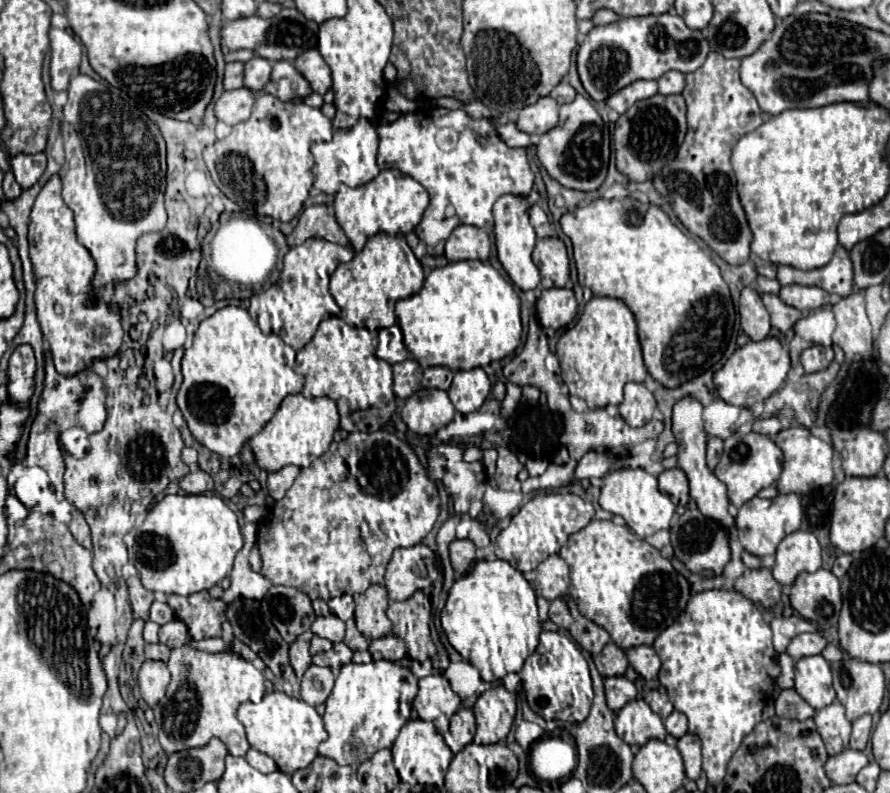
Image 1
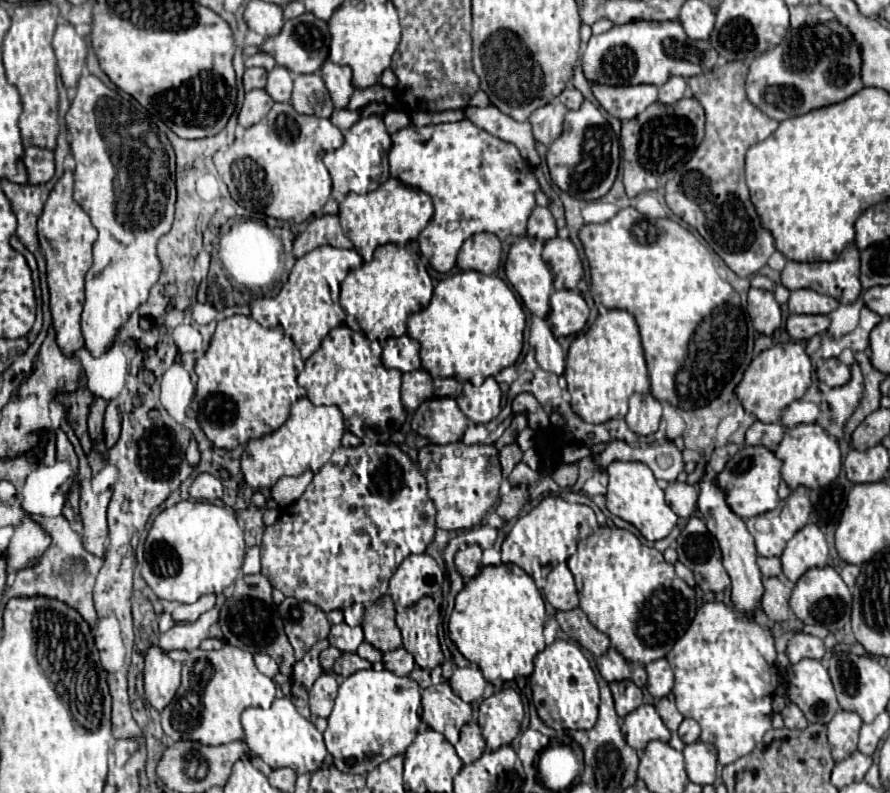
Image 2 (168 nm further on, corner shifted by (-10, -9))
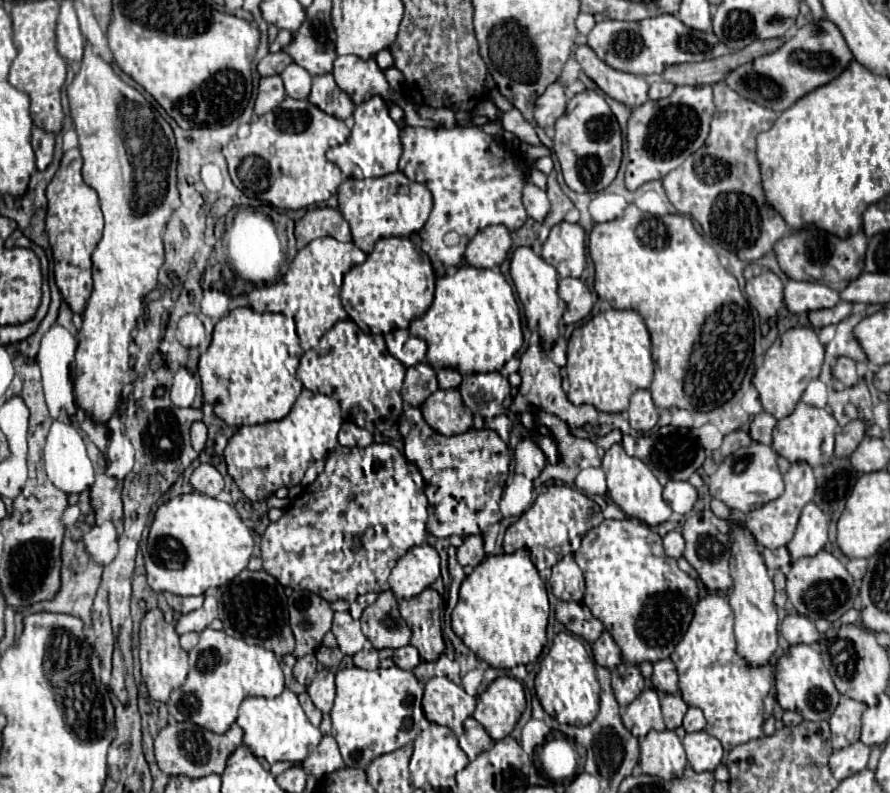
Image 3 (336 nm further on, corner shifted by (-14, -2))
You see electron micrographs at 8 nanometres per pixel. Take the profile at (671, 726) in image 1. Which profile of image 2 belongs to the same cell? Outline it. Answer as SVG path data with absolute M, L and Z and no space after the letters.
M684 718L684 722L678 728L678 736L682 738L684 744L696 742L700 738L700 726L698 726L698 722L694 722L692 718Z

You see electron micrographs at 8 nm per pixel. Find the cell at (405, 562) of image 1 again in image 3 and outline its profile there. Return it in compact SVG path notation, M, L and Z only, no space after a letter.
M418 545L398 559L388 583L398 599L410 599L430 587L438 577L440 557L436 549L430 545Z

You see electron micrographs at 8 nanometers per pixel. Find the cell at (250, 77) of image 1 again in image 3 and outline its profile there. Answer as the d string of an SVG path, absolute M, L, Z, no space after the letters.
M292 63L290 67L286 67L286 71L280 73L280 77L284 81L288 97L292 97L292 99L308 99L310 89L312 89L312 75L304 67Z

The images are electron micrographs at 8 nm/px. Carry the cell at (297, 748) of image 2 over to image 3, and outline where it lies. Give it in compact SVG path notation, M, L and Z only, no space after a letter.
M284 689L278 697L274 699L264 699L264 697L246 697L240 705L240 713L236 723L242 727L244 737L242 743L256 755L256 757L264 757L270 765L276 761L290 761L290 763L300 763L304 761L310 751L320 743L322 733L318 727L314 727L300 703L298 697L290 691Z

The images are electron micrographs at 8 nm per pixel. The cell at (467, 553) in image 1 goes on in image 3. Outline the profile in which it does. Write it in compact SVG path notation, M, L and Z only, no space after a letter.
M478 535L464 537L464 543L458 547L458 563L460 565L472 565L472 567L482 563L486 557L482 545L484 545L482 537L478 537Z

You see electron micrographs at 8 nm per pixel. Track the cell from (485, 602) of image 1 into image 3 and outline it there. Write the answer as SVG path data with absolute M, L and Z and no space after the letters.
M518 549L510 555L486 557L462 581L460 599L452 611L452 627L478 659L496 669L512 669L520 663L534 663L546 647L548 613L546 585L530 559L530 551Z

